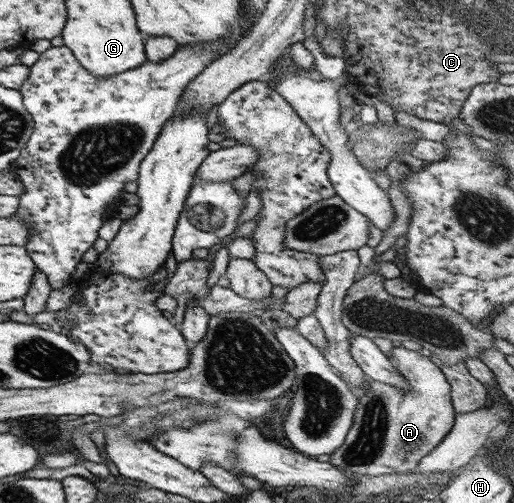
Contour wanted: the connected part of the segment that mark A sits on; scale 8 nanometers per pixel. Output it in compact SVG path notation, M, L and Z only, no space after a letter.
M404 346L393 347L391 352L393 359L398 361L394 368L410 382L412 389L408 393L402 393L402 389L398 387L370 379L370 387L358 393L354 423L344 443L334 451L329 461L331 465L344 469L348 474L378 477L386 473L412 472L454 426L456 413L451 403L451 387L440 367L430 357L421 355L418 351L408 350Z

